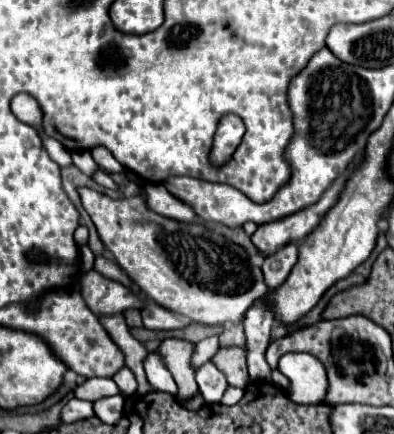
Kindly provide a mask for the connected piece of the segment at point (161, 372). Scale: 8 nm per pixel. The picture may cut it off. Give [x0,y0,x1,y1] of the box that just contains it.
[143,352,177,395]

